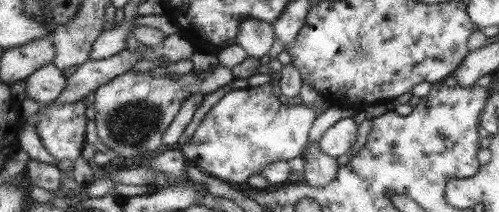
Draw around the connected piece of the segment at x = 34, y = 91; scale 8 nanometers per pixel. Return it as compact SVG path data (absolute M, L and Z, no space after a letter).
M43 65L41 69L37 69L37 73L31 73L23 83L27 99L35 101L37 105L55 103L55 99L61 97L61 91L67 87L63 73L57 71L53 65Z

